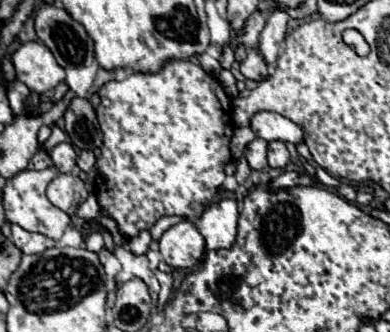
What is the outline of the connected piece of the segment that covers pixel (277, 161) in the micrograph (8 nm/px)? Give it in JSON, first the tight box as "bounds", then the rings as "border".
{"bounds":[267,141,289,169],"border":[[[281,141],[269,143],[267,159],[269,159],[269,167],[273,167],[273,169],[283,169],[283,167],[289,163],[289,151],[287,151],[285,143],[281,143]]]}

